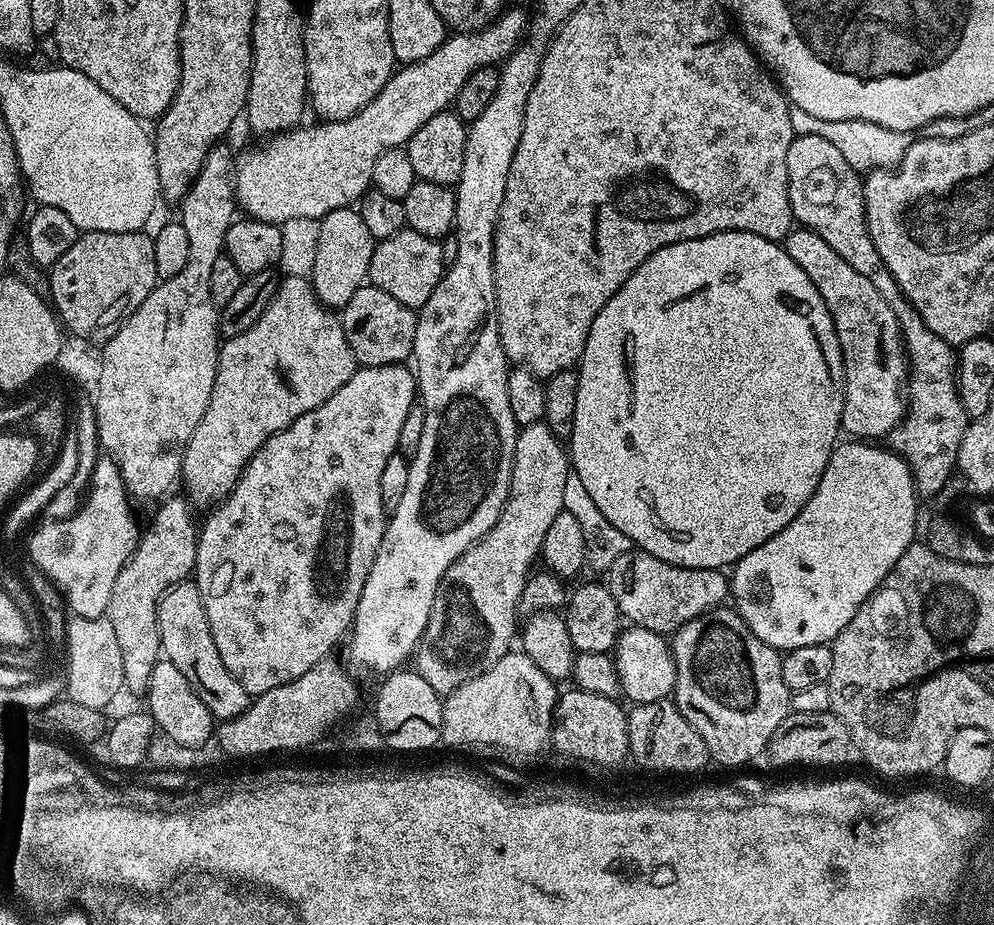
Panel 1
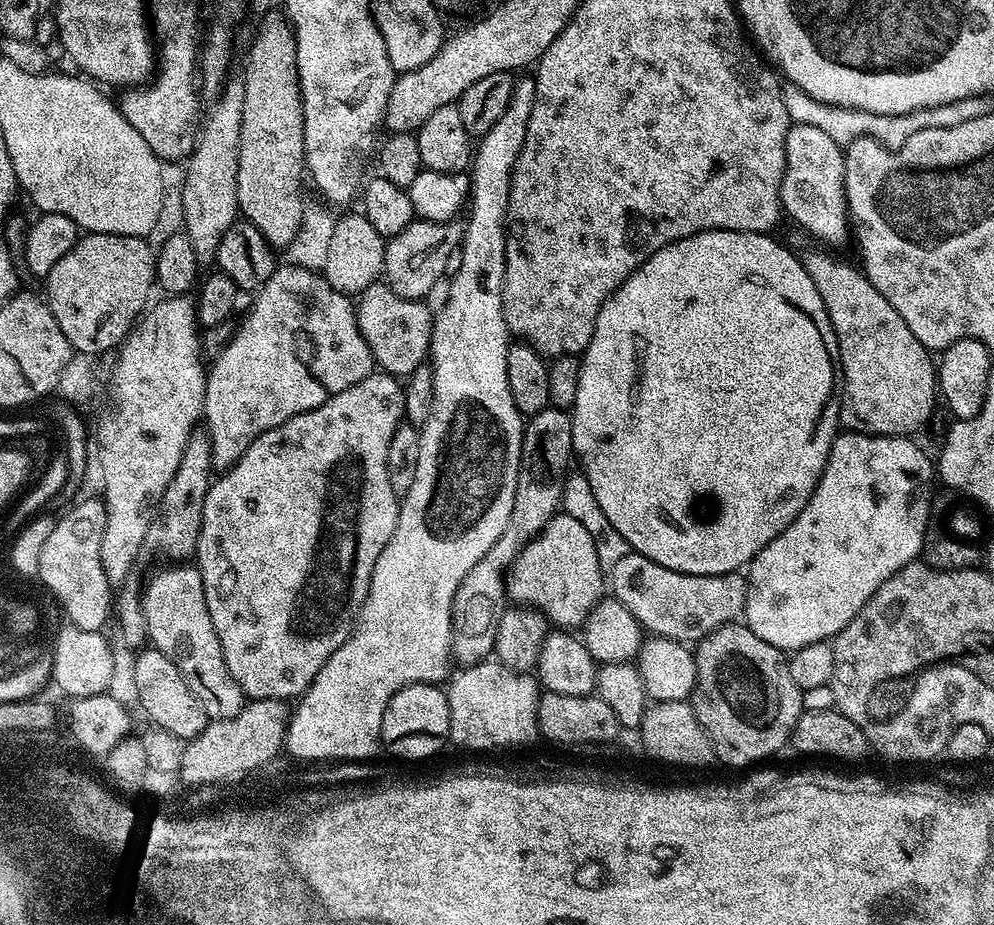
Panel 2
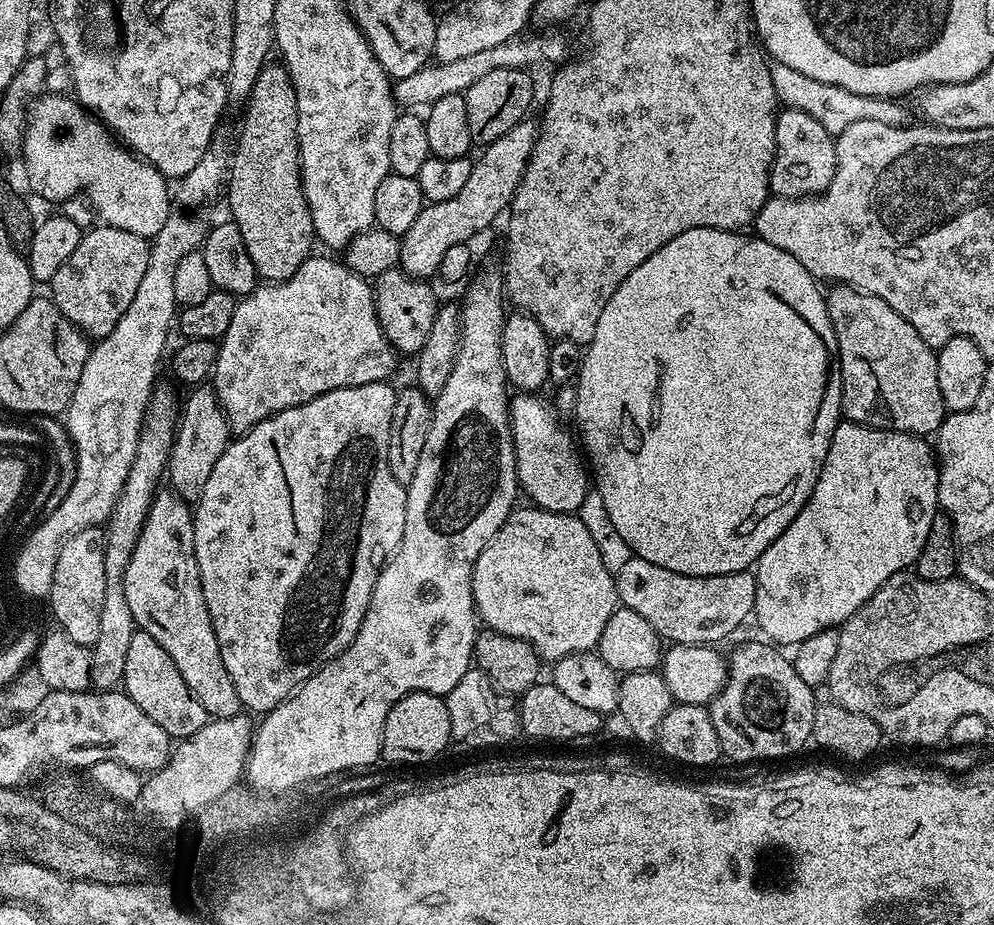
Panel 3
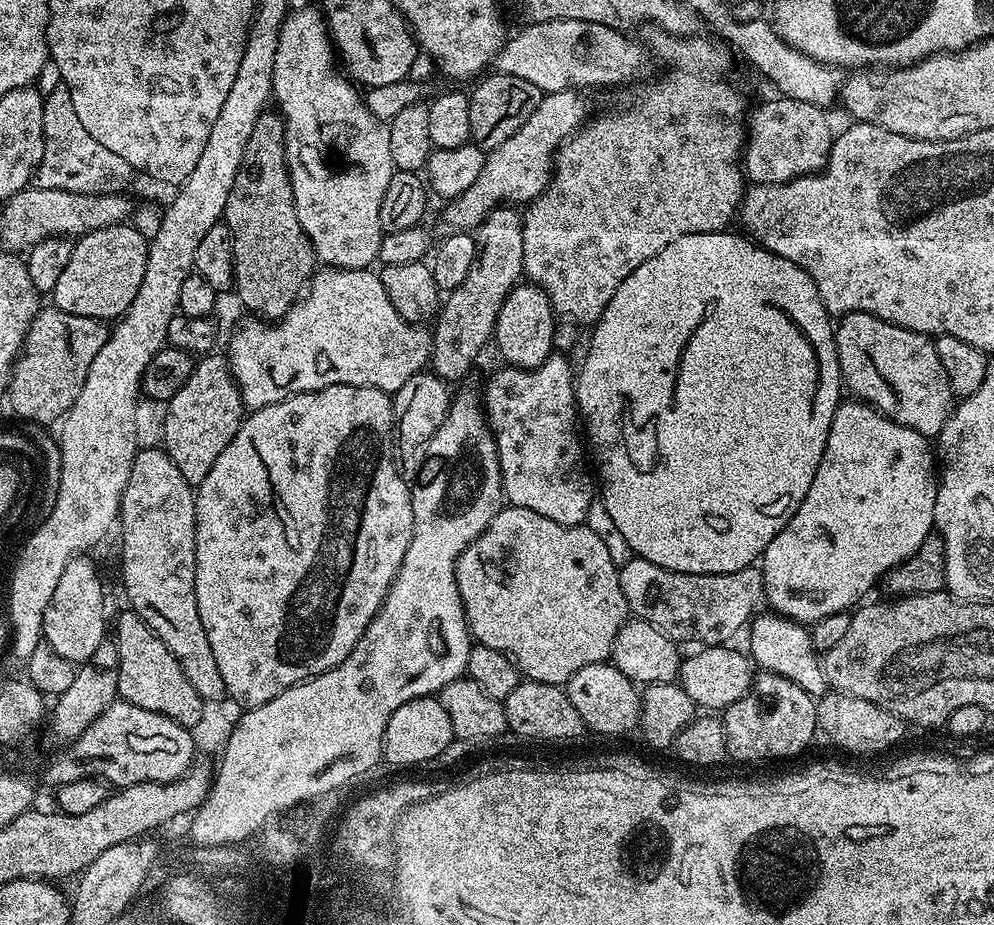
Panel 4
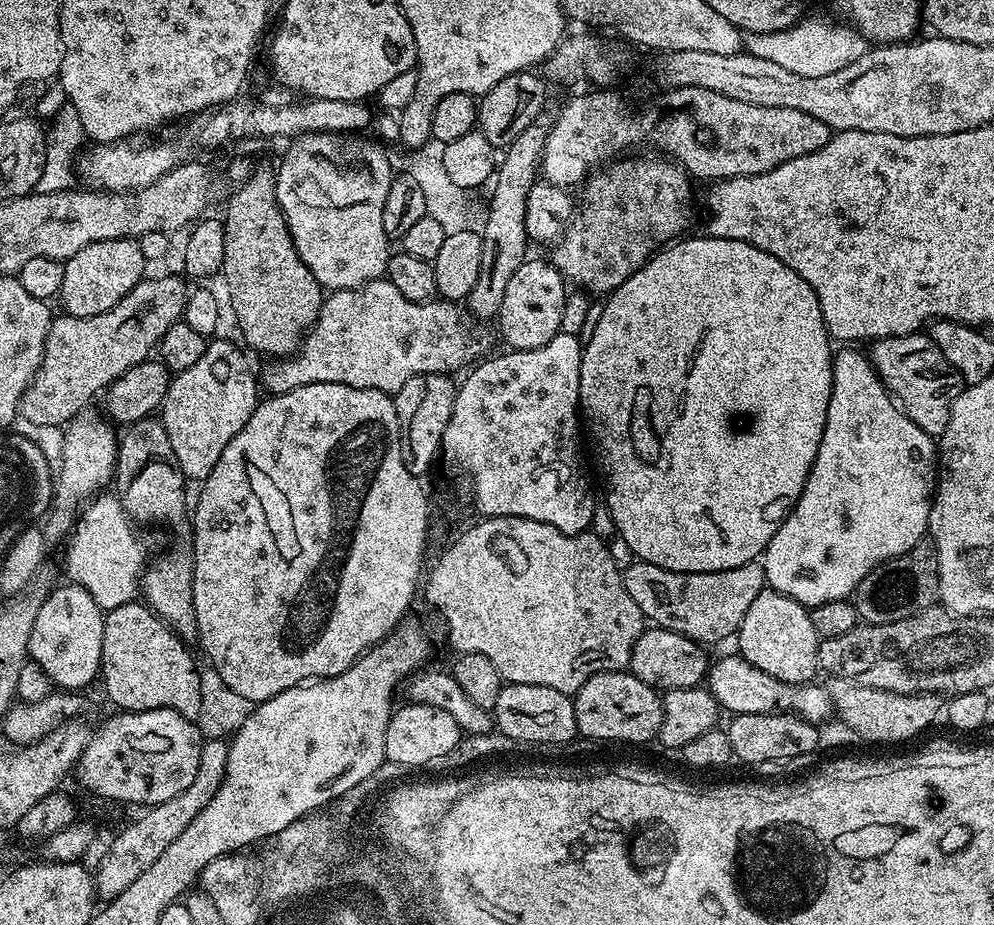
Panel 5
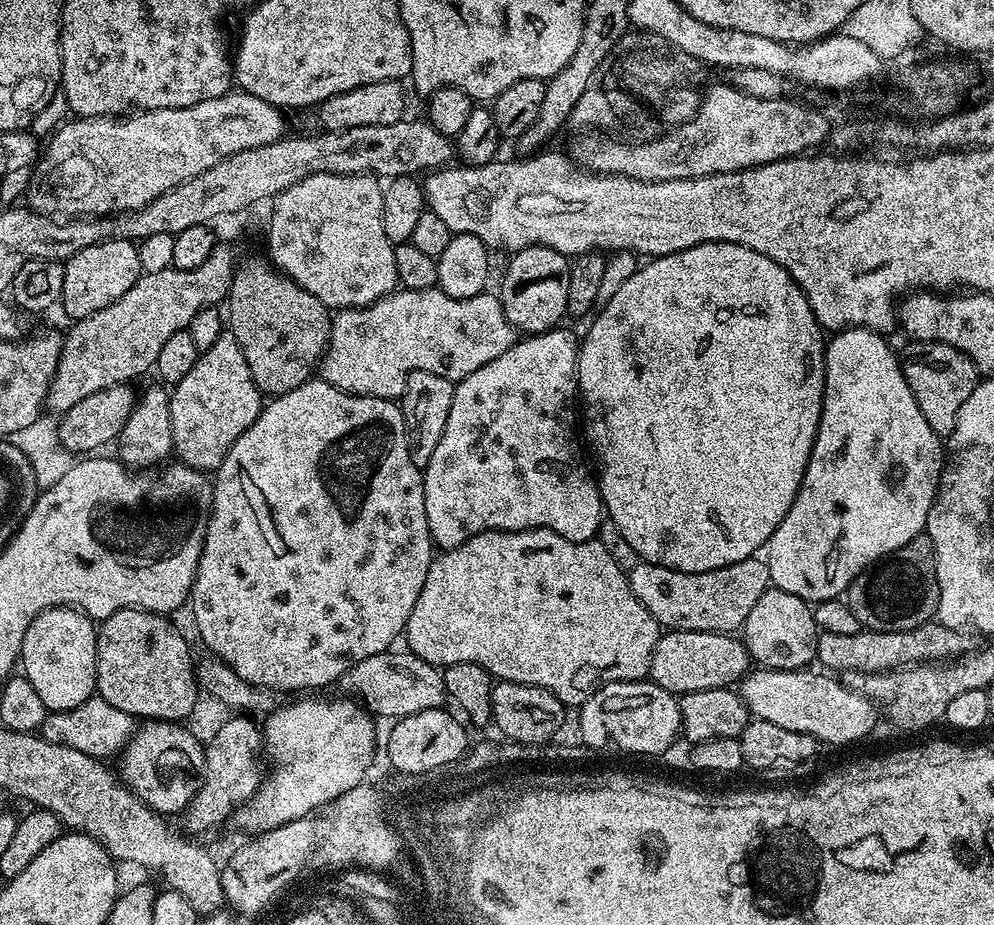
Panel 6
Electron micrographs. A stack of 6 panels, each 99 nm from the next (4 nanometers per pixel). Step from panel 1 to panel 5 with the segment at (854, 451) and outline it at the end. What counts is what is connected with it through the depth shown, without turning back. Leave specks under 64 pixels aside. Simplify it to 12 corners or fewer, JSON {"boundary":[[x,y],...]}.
{"boundary":[[855,347],[762,557],[809,610],[925,539],[937,441]]}

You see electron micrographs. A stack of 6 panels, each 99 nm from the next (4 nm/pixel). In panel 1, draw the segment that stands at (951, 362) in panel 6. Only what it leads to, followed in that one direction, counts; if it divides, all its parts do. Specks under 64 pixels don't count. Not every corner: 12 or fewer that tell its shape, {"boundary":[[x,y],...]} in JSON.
{"boundary":[[818,234],[782,246],[814,282],[844,363],[841,429],[904,419],[910,365],[886,298]]}

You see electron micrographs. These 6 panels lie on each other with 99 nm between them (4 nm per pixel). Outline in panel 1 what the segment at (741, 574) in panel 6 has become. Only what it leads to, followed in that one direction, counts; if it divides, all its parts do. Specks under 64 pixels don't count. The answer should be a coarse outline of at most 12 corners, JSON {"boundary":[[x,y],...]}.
{"boundary":[[639,550],[608,568],[625,621],[671,634],[721,607],[721,569]]}

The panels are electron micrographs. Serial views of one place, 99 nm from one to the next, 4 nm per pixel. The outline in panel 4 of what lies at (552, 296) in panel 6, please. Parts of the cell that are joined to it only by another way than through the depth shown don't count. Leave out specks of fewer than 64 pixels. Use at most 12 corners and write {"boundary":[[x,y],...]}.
{"boundary":[[521,282],[498,310],[494,345],[505,365],[553,355],[548,295]]}

